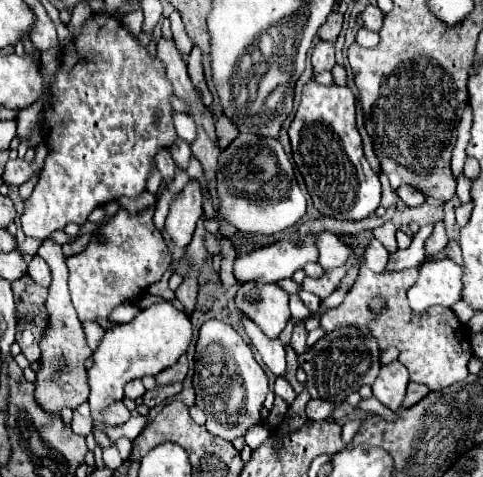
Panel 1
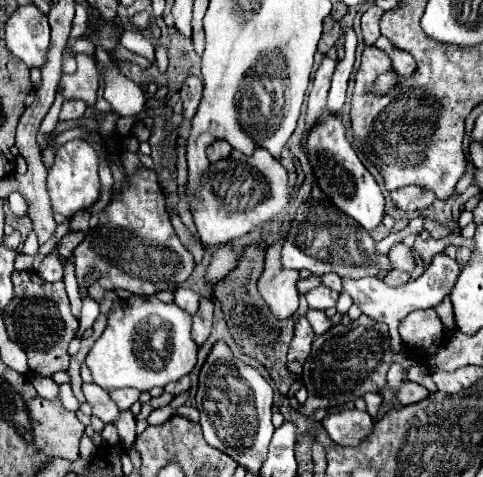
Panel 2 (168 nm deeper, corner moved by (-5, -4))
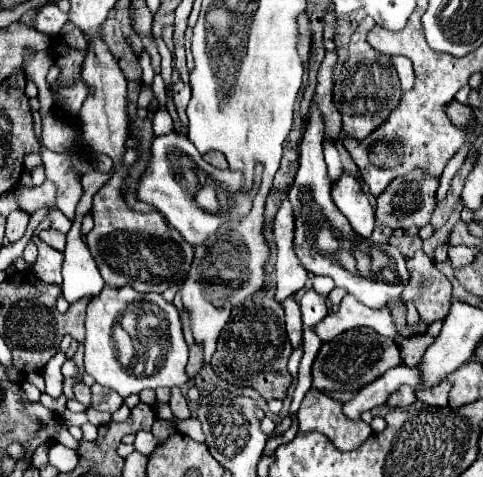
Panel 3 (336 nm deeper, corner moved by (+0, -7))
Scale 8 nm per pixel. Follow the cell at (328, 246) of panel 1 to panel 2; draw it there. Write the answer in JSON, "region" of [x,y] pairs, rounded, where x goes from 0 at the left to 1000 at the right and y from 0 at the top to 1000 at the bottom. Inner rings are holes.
{"region":[[[907,530],[907,535],[899,535],[899,543],[894,543],[890,560],[878,568],[878,577],[870,577],[857,589],[845,589],[832,602],[803,602],[795,589],[787,589],[778,581],[749,581],[749,585],[712,581],[708,597],[712,597],[716,614],[725,614],[733,635],[745,639],[754,660],[795,673],[807,686],[810,732],[816,740],[832,740],[832,713],[824,696],[828,669],[836,669],[857,650],[899,648],[903,639],[911,639],[911,631],[919,631],[919,623],[928,623],[936,614],[936,606],[948,589],[948,577],[952,577],[952,556],[944,551],[944,543],[932,543],[928,535]]]}

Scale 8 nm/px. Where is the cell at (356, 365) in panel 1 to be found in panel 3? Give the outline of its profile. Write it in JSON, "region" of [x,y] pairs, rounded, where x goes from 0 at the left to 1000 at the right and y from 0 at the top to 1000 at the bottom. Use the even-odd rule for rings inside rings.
{"region":[[[731,688],[702,700],[694,713],[665,725],[652,759],[648,759],[648,813],[665,822],[714,822],[743,818],[756,805],[793,788],[805,771],[826,767],[834,755],[826,746],[826,730],[814,709],[776,704],[768,688]]]}

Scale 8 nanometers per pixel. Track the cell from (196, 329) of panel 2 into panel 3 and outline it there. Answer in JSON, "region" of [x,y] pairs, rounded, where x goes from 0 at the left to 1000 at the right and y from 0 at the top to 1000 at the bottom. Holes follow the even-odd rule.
{"region":[[[400,721],[400,725],[391,730],[391,759],[387,759],[387,767],[383,767],[387,792],[400,797],[412,776],[416,776],[416,734],[412,734],[408,721]]]}

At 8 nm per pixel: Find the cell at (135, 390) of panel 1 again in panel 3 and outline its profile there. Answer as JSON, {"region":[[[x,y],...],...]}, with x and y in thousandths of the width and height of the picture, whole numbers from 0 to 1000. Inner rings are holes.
{"region":[[[193,805],[188,809],[188,847],[197,860],[238,864],[255,847],[255,834],[242,822],[230,822],[230,813],[213,813],[205,805]]]}

